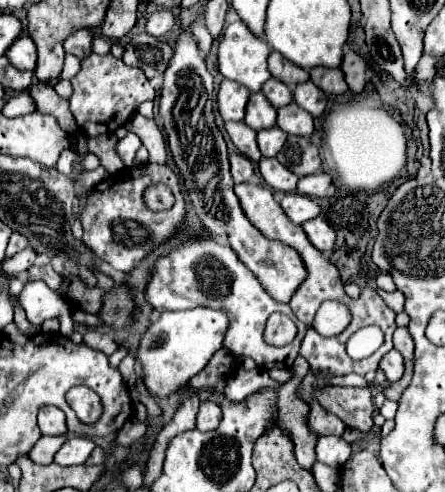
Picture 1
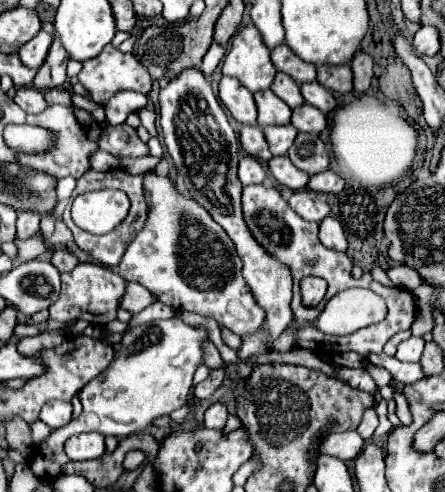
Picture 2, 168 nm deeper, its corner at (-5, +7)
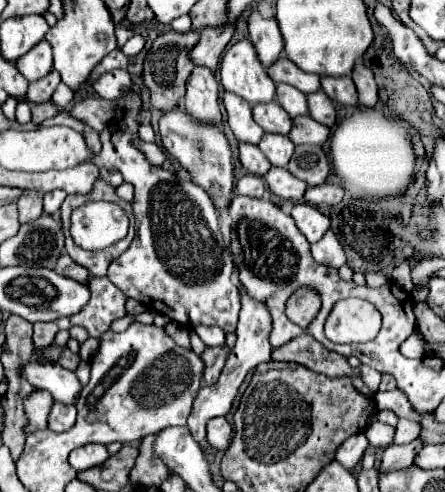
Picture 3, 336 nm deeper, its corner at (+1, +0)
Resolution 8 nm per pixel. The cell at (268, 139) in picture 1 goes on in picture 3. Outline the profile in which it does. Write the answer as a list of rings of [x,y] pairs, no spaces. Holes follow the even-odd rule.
[[[264,133],[258,147],[268,157],[268,161],[272,165],[276,165],[276,167],[286,167],[292,153],[294,153],[294,143],[284,135],[268,135],[268,133]]]

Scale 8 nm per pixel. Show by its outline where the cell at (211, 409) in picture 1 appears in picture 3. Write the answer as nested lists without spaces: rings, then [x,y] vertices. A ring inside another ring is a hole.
[[[216,417],[208,423],[208,443],[214,449],[228,449],[232,439],[232,427],[224,417]]]

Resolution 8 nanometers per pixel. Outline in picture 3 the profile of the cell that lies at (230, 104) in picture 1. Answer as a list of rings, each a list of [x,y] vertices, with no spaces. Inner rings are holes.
[[[224,93],[224,107],[228,111],[228,125],[234,131],[236,139],[240,143],[258,145],[264,131],[260,131],[260,125],[252,119],[252,107],[244,99]]]

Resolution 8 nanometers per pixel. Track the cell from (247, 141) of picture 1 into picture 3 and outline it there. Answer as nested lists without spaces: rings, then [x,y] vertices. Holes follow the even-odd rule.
[[[240,143],[240,163],[242,167],[248,169],[248,173],[258,177],[264,177],[272,167],[266,155],[256,145],[248,145],[248,143]]]

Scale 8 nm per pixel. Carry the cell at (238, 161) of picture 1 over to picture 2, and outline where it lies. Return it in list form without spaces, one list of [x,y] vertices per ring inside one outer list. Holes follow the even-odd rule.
[[[242,156],[240,166],[238,166],[238,178],[244,186],[248,184],[260,184],[266,178],[266,172],[262,164],[254,156]]]

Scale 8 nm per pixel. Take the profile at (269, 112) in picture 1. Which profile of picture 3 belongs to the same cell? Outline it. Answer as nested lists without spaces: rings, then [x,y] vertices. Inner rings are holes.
[[[276,101],[254,105],[252,111],[254,111],[254,121],[266,133],[276,133],[276,131],[284,131],[284,133],[278,133],[278,135],[288,135],[290,133],[292,119],[290,119],[290,115]]]

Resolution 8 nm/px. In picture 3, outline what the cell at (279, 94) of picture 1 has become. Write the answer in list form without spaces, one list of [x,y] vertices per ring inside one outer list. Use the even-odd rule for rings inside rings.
[[[276,85],[276,101],[282,105],[282,109],[290,115],[290,117],[298,117],[308,113],[308,105],[306,105],[306,95],[298,89],[294,89],[292,85]]]

